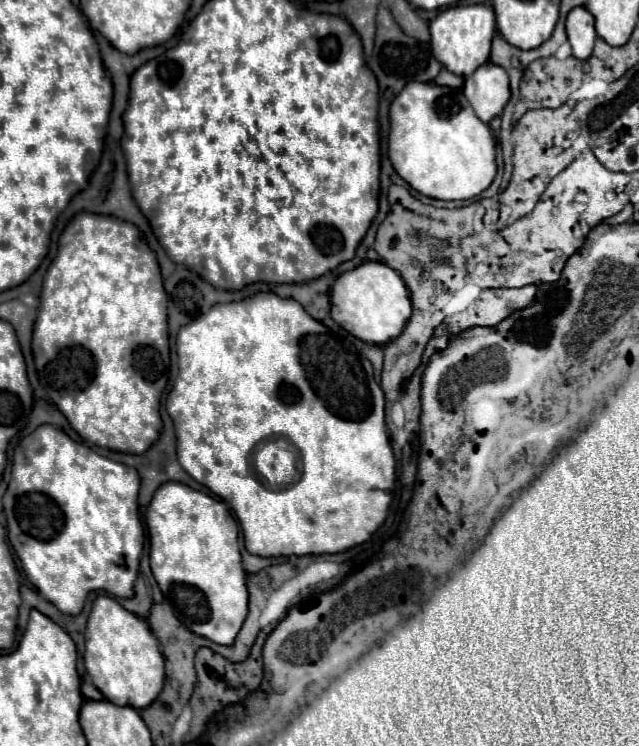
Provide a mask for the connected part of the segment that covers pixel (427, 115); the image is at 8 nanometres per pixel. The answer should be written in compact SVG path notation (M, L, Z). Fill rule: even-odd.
M411 81L405 85L403 93L399 93L389 109L391 117L391 133L389 133L389 159L395 171L419 193L433 199L471 199L483 193L491 181L495 179L495 139L487 123L475 117L471 103L463 95L461 89L437 87L431 83Z

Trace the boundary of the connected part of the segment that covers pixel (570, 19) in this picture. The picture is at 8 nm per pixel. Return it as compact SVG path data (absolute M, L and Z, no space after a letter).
M585 7L571 9L571 13L567 15L567 37L577 59L587 59L591 55L597 33L593 15Z

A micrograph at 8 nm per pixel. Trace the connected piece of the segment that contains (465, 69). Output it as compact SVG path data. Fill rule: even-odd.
M489 3L457 5L441 11L431 23L431 49L435 59L455 75L469 77L479 65L489 61L491 39L495 35L495 13Z

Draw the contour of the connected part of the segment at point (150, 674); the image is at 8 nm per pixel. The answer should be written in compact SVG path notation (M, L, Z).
M99 595L93 601L85 629L83 659L85 659L85 669L93 679L93 685L103 693L107 701L115 705L145 709L163 689L165 659L159 651L157 637L149 629L149 623L129 613L109 595Z

